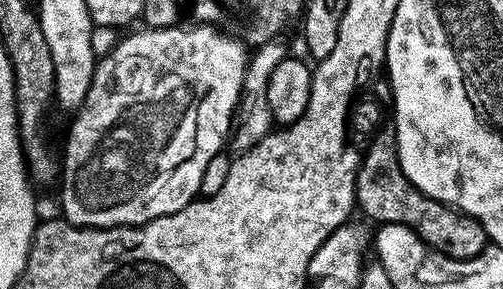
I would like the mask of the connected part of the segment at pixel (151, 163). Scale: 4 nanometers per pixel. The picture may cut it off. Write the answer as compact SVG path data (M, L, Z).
M175 25L173 27L151 27L134 31L130 36L119 38L113 50L97 60L92 77L92 85L73 116L70 136L66 139L66 155L60 159L60 188L62 187L61 218L77 227L141 227L156 217L176 213L193 203L202 190L204 169L208 161L222 150L222 142L227 142L232 131L232 120L236 115L239 98L242 94L242 82L248 62L248 48L240 39L225 31L209 25Z

